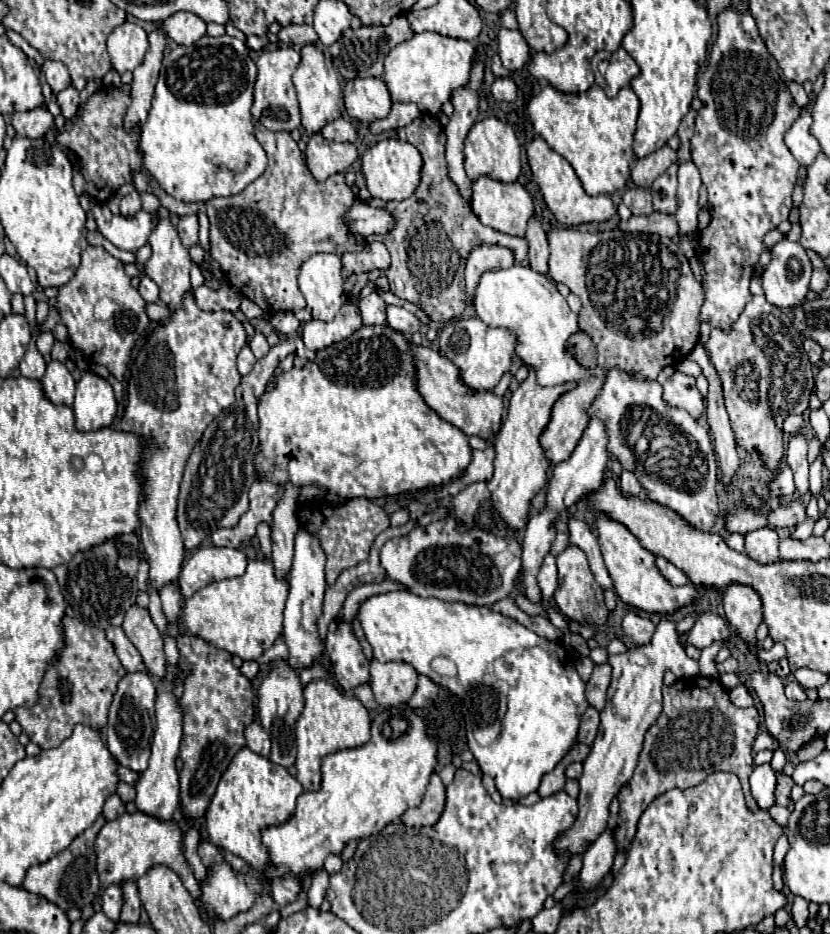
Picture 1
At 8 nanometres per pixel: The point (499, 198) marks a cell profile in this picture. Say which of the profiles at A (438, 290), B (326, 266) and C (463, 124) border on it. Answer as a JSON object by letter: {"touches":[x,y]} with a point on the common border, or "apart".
{"A":{"touches":[491,227]},"B":"apart","C":{"touches":[471,192]}}

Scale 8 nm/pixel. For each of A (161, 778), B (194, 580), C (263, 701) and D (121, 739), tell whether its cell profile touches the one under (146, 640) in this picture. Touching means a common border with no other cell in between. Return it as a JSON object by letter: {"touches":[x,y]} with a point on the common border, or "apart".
{"A":{"touches":[164,675]},"B":"apart","C":"apart","D":{"touches":[151,675]}}

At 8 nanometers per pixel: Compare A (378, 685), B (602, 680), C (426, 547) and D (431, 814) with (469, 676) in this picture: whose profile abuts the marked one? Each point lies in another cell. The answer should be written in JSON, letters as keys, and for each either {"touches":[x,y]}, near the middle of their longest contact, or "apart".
{"A":{"touches":[399,660]},"B":{"touches":[585,695]},"C":{"touches":[447,600]},"D":"apart"}

